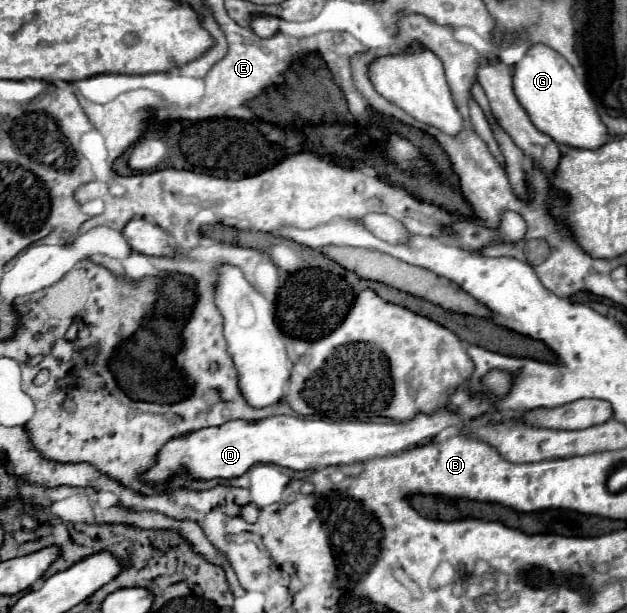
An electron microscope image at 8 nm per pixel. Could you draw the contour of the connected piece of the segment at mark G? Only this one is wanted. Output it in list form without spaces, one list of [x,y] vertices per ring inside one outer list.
[[[530,44],[524,58],[512,66],[512,90],[532,124],[558,144],[574,148],[598,148],[608,140],[588,88],[578,80],[574,68],[552,48]]]

